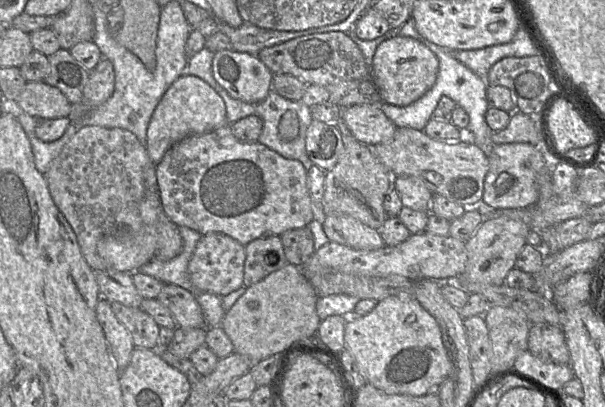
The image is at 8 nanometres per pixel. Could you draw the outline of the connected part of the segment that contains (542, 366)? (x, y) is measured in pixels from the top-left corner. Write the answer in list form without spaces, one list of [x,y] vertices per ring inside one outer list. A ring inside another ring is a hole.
[[[529,350],[520,353],[513,367],[528,374],[546,386],[561,390],[563,386],[574,378],[570,364],[557,364],[545,361]]]

